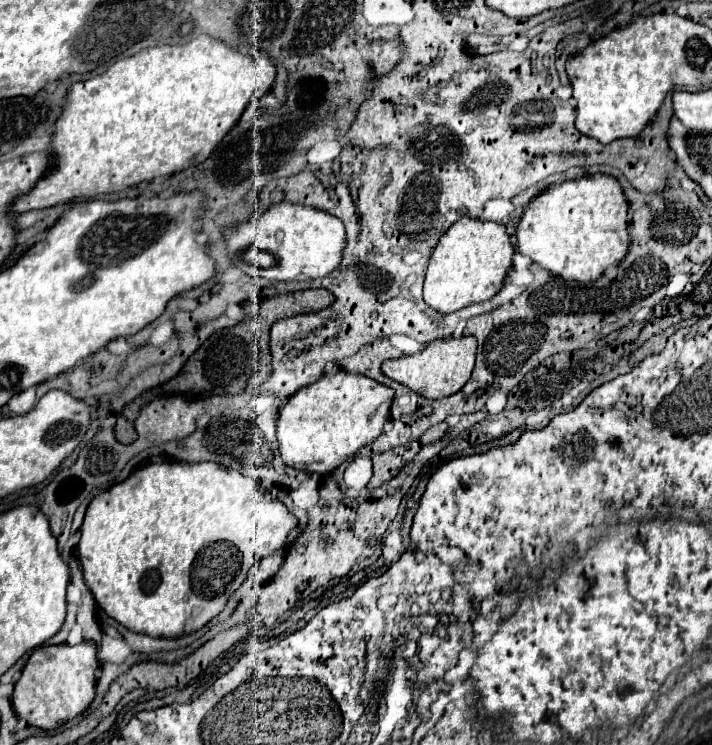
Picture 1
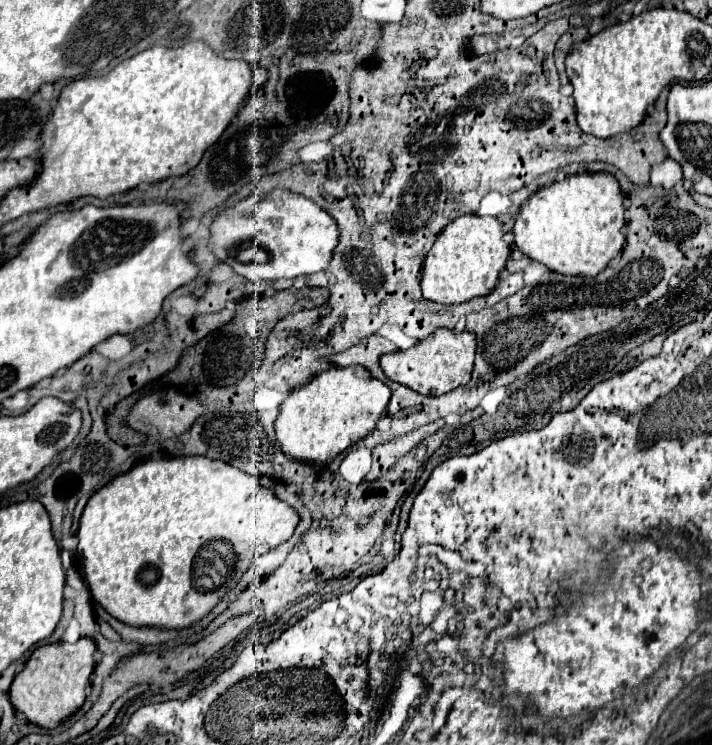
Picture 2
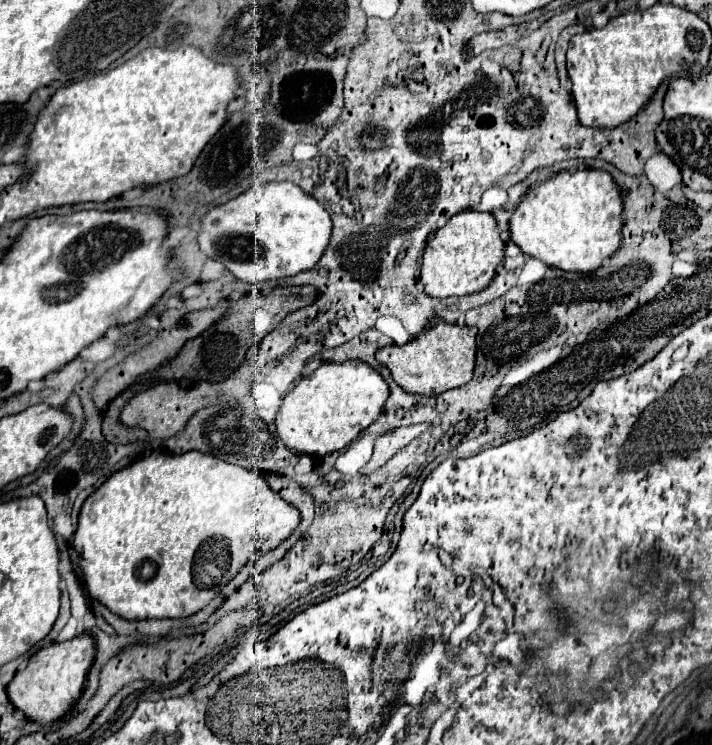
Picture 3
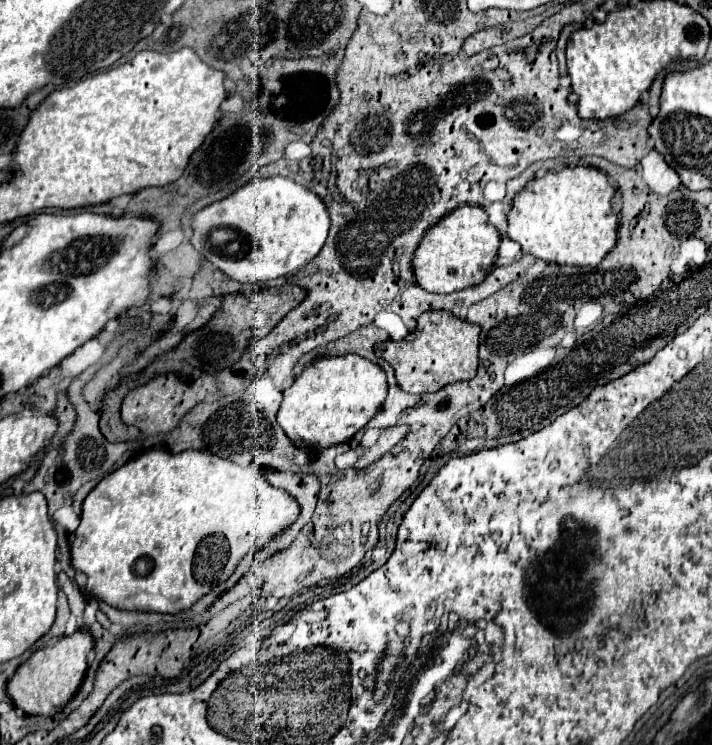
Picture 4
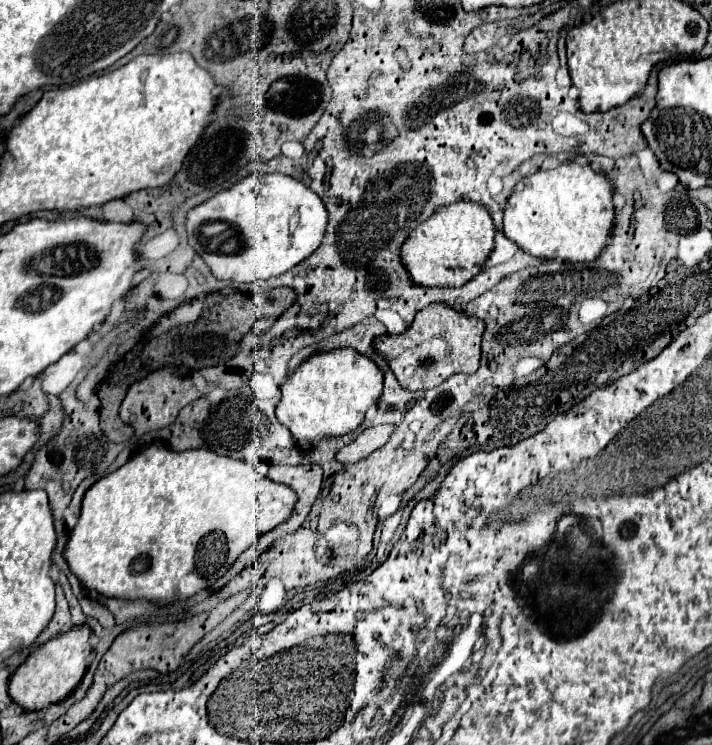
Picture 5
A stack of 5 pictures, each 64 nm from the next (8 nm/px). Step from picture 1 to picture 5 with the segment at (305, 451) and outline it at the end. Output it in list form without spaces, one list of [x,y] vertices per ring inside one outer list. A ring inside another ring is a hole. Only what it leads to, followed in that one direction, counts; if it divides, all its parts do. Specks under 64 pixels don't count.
[[[336,348],[304,360],[280,386],[282,398],[276,406],[276,418],[292,432],[296,442],[312,446],[316,438],[344,436],[364,422],[368,408],[376,406],[382,394],[380,368],[354,348]]]

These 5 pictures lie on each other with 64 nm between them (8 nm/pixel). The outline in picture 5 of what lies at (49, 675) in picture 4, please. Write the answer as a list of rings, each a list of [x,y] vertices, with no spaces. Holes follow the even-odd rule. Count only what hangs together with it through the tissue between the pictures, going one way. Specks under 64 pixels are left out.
[[[88,624],[74,626],[68,632],[62,632],[36,648],[10,678],[8,694],[12,696],[12,700],[18,702],[24,710],[44,710],[70,696],[70,692],[80,684],[86,672],[86,658],[92,652],[90,634],[92,632]]]

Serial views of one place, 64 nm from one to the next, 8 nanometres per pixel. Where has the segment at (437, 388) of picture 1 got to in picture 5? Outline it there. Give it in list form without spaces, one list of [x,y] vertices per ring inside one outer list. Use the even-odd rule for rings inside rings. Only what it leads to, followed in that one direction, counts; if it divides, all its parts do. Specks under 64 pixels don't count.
[[[430,304],[420,310],[408,330],[396,336],[378,336],[376,350],[392,368],[396,380],[406,390],[436,388],[458,372],[472,374],[480,366],[480,340],[484,334],[484,322],[468,316],[462,310],[448,308],[446,304]]]

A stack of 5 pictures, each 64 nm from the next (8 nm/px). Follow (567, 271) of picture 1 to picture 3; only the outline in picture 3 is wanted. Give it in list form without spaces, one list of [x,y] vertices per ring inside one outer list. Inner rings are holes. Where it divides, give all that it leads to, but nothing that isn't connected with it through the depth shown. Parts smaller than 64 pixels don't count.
[[[604,170],[560,172],[530,188],[510,218],[512,240],[532,258],[566,272],[594,272],[620,248],[622,196]]]

